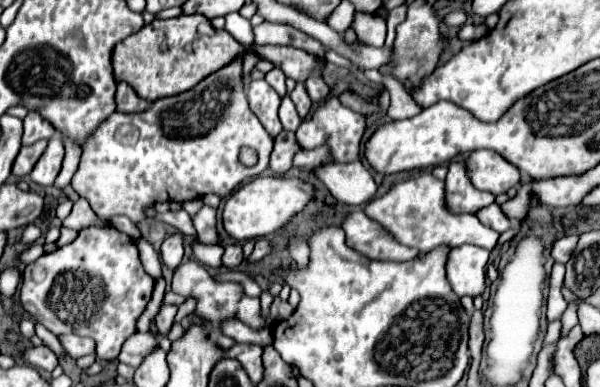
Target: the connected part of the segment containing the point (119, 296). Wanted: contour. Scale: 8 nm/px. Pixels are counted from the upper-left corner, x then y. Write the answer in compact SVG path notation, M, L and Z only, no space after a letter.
M85 228L77 234L77 238L57 248L51 254L43 254L35 262L25 268L25 278L21 286L21 304L23 308L41 322L55 336L61 334L79 334L89 336L97 342L97 360L115 360L121 352L123 342L137 330L137 318L143 314L147 302L151 300L155 280L143 270L139 260L139 250L135 240L127 234L107 228Z

